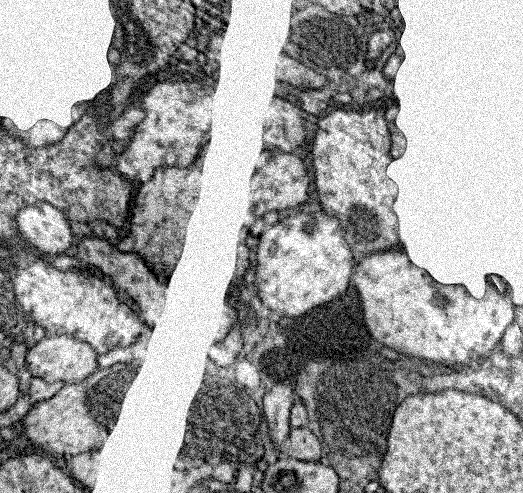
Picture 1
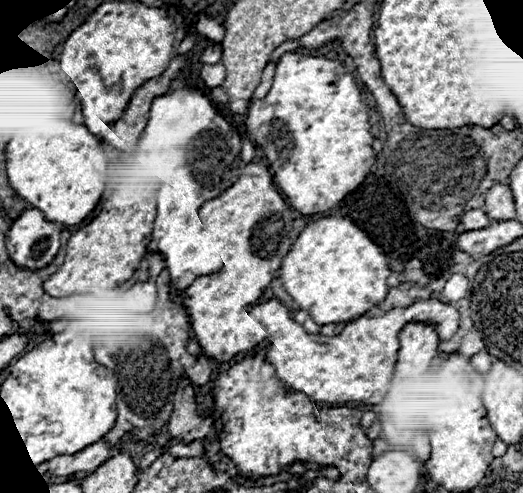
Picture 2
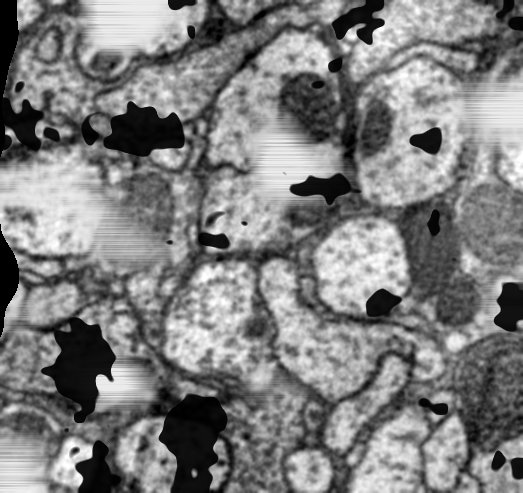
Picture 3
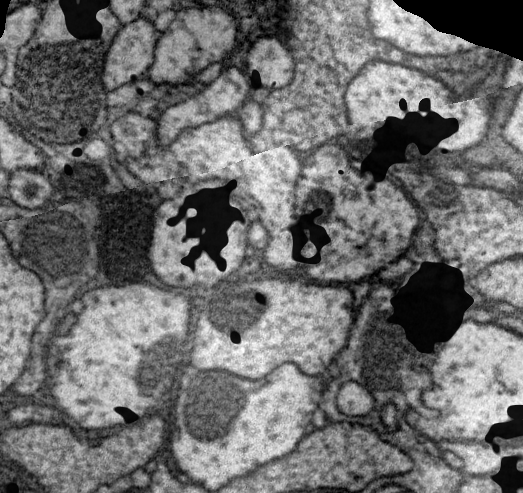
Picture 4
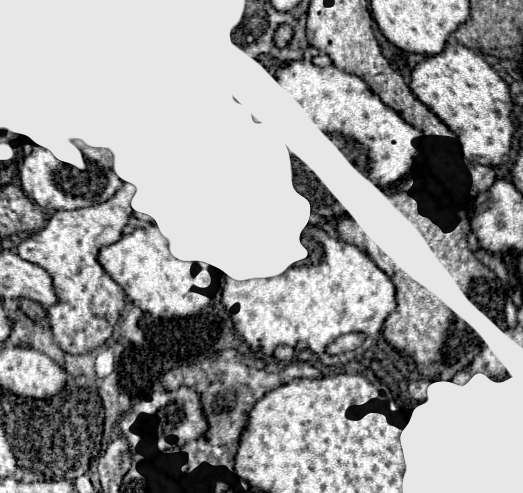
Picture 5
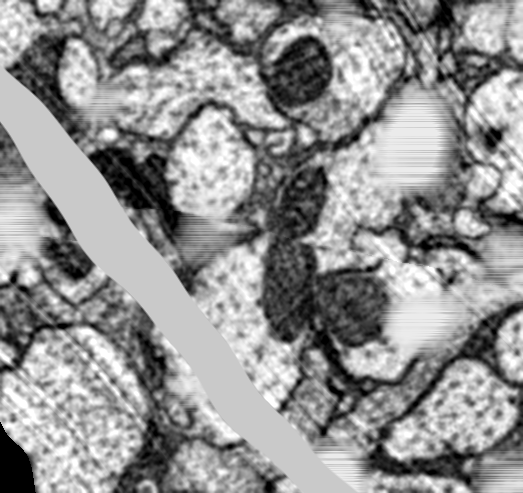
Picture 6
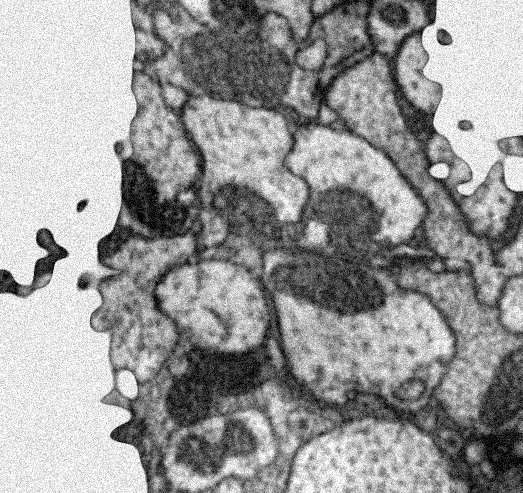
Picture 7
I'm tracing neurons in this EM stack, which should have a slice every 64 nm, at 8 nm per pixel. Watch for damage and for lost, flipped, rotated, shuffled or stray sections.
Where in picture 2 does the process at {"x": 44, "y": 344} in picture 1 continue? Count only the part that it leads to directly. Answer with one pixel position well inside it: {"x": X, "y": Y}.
{"x": 509, "y": 412}

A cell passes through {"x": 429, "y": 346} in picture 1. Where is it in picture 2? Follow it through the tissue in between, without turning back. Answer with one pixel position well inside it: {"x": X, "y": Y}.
{"x": 313, "y": 125}

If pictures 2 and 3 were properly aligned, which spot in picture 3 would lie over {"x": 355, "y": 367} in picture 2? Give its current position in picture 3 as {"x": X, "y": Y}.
{"x": 330, "y": 356}

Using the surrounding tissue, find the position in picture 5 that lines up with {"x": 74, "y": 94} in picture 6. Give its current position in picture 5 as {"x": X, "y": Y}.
{"x": 53, "y": 385}

